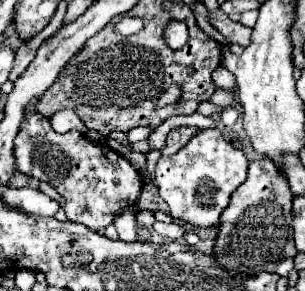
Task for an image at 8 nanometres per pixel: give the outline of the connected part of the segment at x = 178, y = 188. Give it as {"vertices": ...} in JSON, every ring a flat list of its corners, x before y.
{"vertices":[[217,128,199,130,185,148,169,158,161,158,155,172,155,184,161,198,169,204,169,214,199,228,217,226,219,216,229,204,229,196,247,176,247,158]]}

